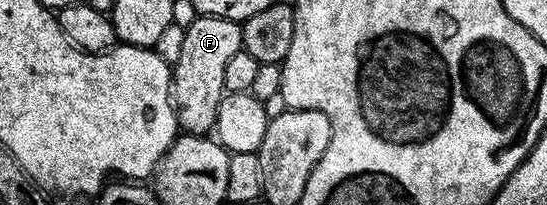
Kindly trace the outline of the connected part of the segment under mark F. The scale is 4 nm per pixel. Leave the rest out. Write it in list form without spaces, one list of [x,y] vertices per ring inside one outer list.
[[[194,17],[194,22],[185,30],[181,38],[181,47],[177,50],[177,63],[171,66],[171,93],[173,95],[173,111],[177,113],[177,125],[182,131],[191,134],[208,135],[217,124],[217,106],[225,93],[223,72],[227,60],[235,56],[235,52],[243,49],[241,44],[241,27],[229,18]]]

